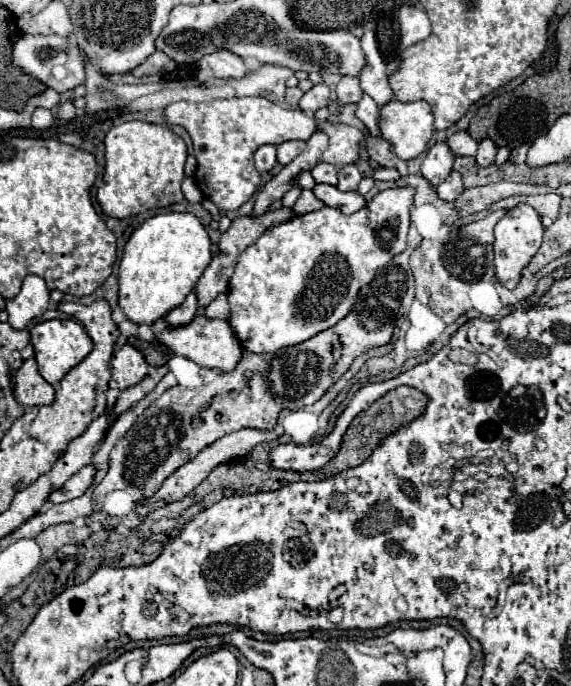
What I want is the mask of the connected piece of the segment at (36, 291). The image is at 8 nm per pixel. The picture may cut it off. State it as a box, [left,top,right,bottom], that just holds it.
[5,274,49,330]

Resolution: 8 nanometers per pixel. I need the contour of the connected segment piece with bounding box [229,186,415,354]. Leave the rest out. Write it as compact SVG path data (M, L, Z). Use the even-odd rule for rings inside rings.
M393 186L379 192L355 214L347 216L337 208L323 206L317 212L295 216L287 224L279 224L263 232L263 236L239 256L235 274L229 280L229 324L243 348L255 354L275 352L285 346L301 344L345 318L353 308L361 286L369 284L379 268L385 268L395 254L407 248L413 196L415 188Z

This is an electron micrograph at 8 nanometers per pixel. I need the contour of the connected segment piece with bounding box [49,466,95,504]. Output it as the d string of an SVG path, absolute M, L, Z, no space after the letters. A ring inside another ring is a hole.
M85 466L83 470L79 470L77 474L73 474L59 490L53 490L49 494L49 502L53 504L61 504L61 502L69 502L73 498L79 498L85 494L85 490L91 486L93 482L93 466Z

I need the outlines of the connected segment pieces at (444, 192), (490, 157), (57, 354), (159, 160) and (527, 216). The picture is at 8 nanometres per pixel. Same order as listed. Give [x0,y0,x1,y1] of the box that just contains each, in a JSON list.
[[437,170,465,202],[475,138,497,166],[31,320,93,384],[97,122,187,218],[493,204,543,288]]

